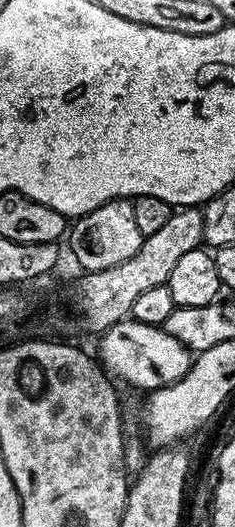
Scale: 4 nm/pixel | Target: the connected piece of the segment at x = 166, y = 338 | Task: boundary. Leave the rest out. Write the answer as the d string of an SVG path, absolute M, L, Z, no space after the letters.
M133 320L117 322L97 342L96 358L107 375L113 376L119 383L122 381L136 386L141 392L164 388L183 378L190 370L192 351L162 326L149 326Z

